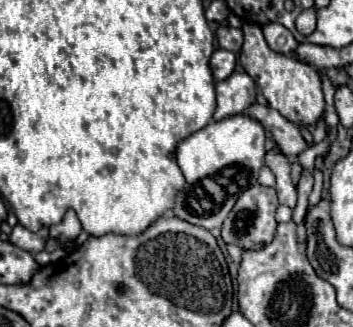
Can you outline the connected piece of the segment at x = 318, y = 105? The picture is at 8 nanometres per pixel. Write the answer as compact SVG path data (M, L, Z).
M244 25L242 31L244 31L244 45L240 53L240 63L246 69L246 73L256 81L268 105L278 109L288 121L296 125L314 125L322 117L326 105L318 71L296 57L272 51L258 25Z

